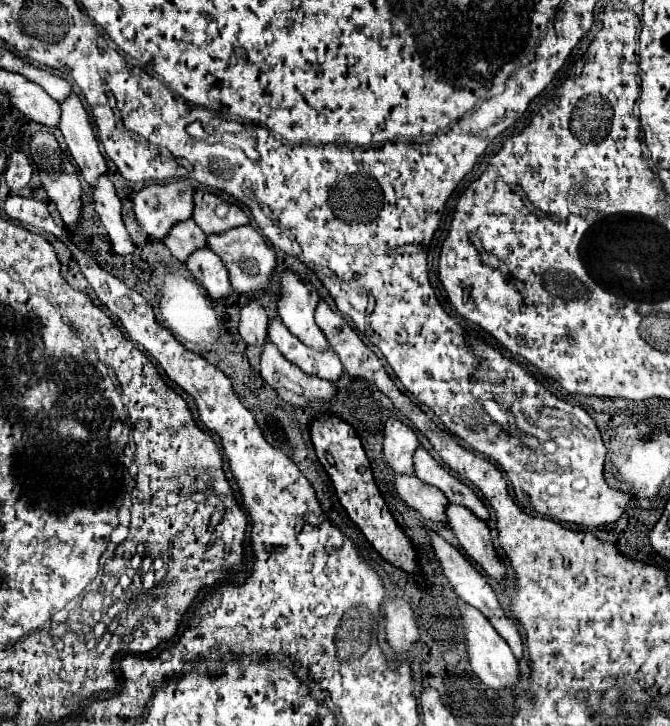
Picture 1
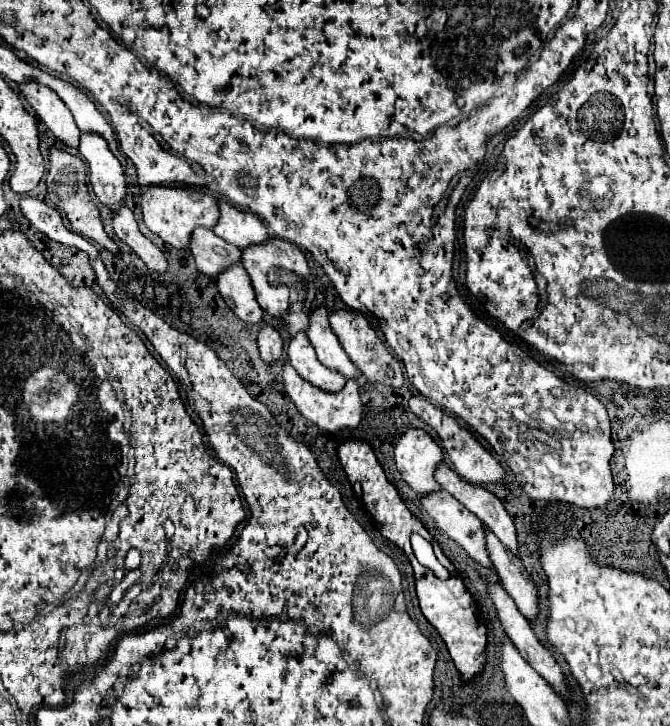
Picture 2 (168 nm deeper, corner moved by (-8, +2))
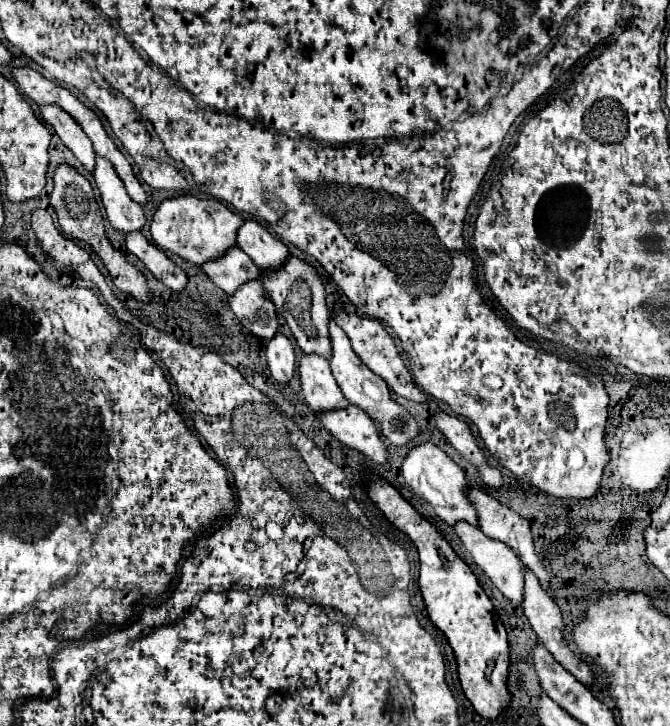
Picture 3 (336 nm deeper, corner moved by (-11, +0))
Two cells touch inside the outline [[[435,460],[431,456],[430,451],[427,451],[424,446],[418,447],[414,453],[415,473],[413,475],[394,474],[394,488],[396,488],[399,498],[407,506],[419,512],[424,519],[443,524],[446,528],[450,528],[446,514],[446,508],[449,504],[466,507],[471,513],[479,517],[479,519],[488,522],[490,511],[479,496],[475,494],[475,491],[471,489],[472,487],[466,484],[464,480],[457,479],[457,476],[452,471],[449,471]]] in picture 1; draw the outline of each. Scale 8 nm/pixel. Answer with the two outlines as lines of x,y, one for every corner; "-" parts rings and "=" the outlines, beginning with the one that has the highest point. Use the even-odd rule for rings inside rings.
424,446
418,447
414,453
414,474
428,485
438,487
444,493
445,498
449,500
449,504
466,507
479,519
488,522
490,511
479,496
475,494
475,491
471,489
472,487
466,484
464,480
457,479
452,471
449,471
435,460
430,451
427,451
=
394,474
394,488
396,488
399,498
407,506
419,512
424,519
450,528
446,514
449,500
445,498
444,493
438,487
428,485
415,474

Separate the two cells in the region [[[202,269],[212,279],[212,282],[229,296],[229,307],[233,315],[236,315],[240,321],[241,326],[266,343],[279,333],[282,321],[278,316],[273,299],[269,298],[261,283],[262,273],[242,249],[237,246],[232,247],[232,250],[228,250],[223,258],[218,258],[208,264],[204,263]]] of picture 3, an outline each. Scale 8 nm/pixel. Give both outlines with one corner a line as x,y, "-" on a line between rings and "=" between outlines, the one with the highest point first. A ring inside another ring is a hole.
237,246
228,250
223,258
204,263
202,269
228,296
236,294
244,283
261,280
262,274
252,259
=
261,280
244,283
236,294
229,296
229,307
241,326
266,343
280,331
282,321

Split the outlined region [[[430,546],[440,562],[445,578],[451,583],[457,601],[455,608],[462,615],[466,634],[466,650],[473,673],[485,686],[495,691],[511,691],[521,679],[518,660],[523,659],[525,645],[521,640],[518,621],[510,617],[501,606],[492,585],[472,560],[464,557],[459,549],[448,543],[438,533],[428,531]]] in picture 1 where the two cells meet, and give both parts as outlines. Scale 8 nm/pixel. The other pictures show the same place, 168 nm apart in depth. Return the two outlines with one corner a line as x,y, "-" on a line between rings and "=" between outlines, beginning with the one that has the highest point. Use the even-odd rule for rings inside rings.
428,531
428,537
430,538
430,546
434,549
434,555
437,556
438,562
440,562
443,574
445,578
451,583
457,599
464,601
468,605
475,607
478,611
481,611
487,619
491,622
491,625
499,632
502,639
505,640
507,645
511,648
513,655
517,660
523,659
523,653
525,651
525,645
521,640
521,635
518,629
518,621
510,617
505,609
501,606
497,595
495,594
492,585
488,583
489,578
486,577
477,567
472,560
468,557
464,557
459,549
448,543
438,533
=
460,599
455,601
455,608
462,615
462,621
464,622
466,650
468,651
468,659
473,673
490,689
511,691
513,685
521,679
521,673
519,673
518,660
513,655
509,645
481,611

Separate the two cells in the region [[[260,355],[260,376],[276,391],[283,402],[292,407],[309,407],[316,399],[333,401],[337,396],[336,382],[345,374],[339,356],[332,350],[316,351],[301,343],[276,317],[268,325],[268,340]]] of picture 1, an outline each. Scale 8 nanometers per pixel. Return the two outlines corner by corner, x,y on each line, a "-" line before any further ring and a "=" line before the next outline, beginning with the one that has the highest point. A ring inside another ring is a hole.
276,317
268,325
268,340
277,346
283,358
301,372
329,382
337,382
345,374
339,356
332,350
316,351
301,343
=
267,340
260,355
260,376
276,391
283,402
292,407
309,407
316,399
333,401
337,396
336,382
329,382
301,372
283,358
277,346

